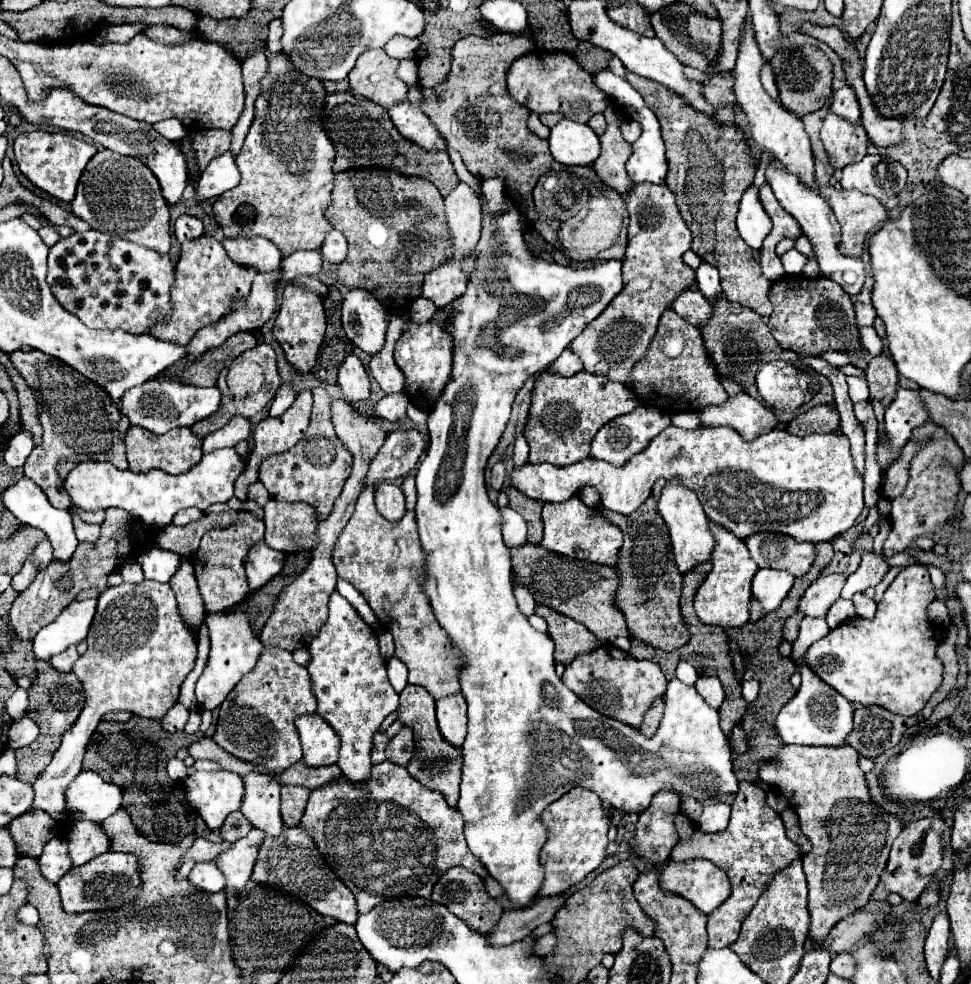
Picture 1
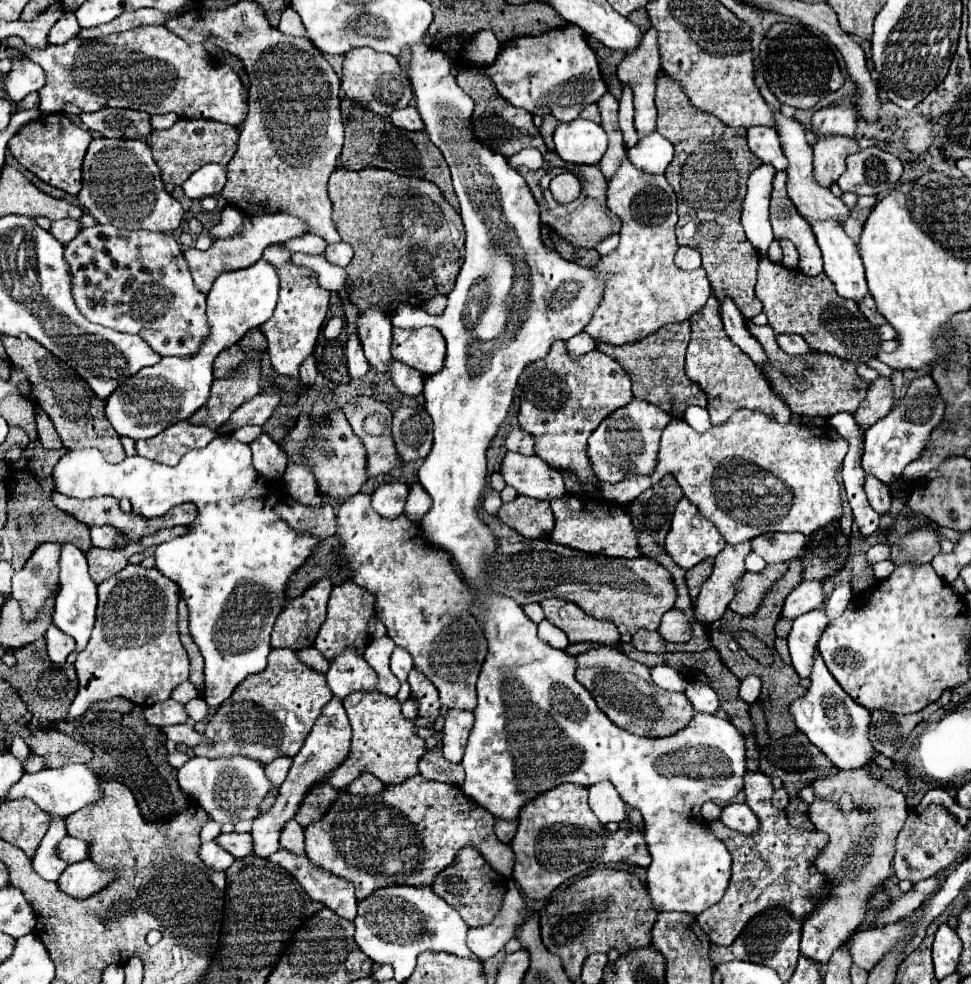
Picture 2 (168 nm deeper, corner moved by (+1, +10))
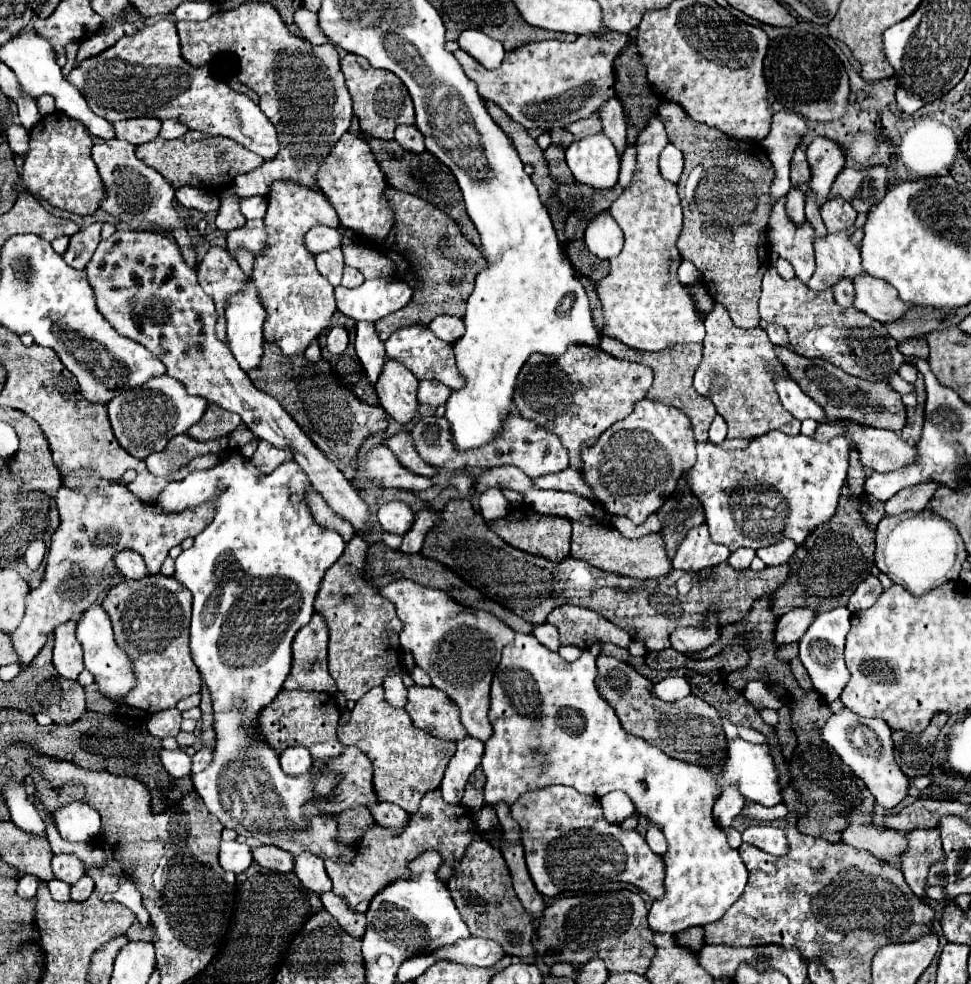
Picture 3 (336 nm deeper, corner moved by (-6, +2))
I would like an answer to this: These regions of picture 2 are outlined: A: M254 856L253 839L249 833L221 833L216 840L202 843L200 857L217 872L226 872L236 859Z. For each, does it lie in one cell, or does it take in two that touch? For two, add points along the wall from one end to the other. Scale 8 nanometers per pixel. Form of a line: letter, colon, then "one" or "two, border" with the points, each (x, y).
A: two, border (216, 839), (226, 849), (236, 858)

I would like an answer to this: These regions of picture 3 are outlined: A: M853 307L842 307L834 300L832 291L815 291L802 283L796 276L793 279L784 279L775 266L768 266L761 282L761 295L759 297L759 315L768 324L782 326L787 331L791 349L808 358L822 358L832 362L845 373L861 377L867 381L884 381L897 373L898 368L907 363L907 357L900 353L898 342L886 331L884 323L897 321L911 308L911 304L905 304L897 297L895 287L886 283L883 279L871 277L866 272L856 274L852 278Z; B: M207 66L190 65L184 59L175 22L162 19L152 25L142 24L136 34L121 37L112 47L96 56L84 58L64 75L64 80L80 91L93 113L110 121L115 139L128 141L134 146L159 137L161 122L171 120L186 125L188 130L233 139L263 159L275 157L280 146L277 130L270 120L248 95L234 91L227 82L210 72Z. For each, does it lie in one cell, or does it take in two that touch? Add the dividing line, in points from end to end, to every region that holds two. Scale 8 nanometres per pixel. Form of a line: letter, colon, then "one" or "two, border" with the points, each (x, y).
A: two, border (852, 307), (865, 312), (870, 317), (879, 320), (882, 324)
B: two, border (160, 122), (156, 118), (139, 116), (115, 120), (111, 123)

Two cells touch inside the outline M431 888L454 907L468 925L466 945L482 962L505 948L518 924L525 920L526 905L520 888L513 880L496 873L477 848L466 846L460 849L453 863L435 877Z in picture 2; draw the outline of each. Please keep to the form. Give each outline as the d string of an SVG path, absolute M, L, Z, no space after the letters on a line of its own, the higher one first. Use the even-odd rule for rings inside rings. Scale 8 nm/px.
M466 846L457 852L453 863L435 877L431 888L459 912L468 928L474 928L490 925L496 919L502 909L509 881L510 879L494 871L477 848Z
M513 880L509 881L504 903L496 919L490 925L468 928L466 945L478 960L491 959L505 948L517 930L518 924L525 920L526 905L523 894Z

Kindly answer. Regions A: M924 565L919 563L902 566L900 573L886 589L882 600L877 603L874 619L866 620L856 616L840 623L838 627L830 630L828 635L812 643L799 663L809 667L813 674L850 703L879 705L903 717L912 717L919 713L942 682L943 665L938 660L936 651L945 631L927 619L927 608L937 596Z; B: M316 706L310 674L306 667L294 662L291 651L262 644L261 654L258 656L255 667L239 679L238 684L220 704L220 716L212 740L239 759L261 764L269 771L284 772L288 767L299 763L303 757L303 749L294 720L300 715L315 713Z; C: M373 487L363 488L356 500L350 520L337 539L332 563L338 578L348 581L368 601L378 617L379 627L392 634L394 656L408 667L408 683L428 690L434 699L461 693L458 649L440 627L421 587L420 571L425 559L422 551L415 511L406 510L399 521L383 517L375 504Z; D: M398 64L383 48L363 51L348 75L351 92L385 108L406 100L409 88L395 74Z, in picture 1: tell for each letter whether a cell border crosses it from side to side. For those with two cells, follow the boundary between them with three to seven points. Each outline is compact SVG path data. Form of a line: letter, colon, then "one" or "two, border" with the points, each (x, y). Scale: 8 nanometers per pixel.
A: one
B: one
C: one
D: one

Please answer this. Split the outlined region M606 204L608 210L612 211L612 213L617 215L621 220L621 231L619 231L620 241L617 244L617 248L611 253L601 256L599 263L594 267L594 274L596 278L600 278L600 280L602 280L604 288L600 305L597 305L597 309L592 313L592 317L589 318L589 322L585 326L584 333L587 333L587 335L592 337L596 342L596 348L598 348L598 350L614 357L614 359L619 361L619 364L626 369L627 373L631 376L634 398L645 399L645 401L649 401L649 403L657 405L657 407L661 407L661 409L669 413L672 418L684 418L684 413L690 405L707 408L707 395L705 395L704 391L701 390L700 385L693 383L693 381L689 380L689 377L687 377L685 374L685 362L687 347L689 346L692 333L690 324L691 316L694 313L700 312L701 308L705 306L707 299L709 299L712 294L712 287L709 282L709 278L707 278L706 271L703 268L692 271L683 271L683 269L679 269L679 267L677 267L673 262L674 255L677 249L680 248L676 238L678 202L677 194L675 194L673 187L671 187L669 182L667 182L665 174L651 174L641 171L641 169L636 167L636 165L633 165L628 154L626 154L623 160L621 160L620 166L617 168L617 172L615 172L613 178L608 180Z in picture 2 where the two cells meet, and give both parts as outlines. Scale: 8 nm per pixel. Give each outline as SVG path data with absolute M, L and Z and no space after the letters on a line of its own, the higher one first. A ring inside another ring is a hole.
M625 155L621 160L617 172L608 180L606 191L608 210L621 220L620 241L613 252L601 256L599 263L594 267L596 278L604 284L600 305L592 313L585 326L584 333L591 336L595 342L609 343L610 345L626 345L635 343L659 329L673 323L690 321L694 313L700 312L707 299L712 294L712 287L703 268L688 271L679 269L673 262L677 249L680 248L676 238L676 223L678 221L677 194L665 174L651 174L641 171Z
M690 321L665 325L657 333L649 337L626 343L626 345L610 345L596 342L596 348L614 357L631 376L634 398L645 399L657 407L665 410L672 418L684 418L684 413L690 405L707 408L707 395L701 386L689 380L685 374L686 352L691 339Z

